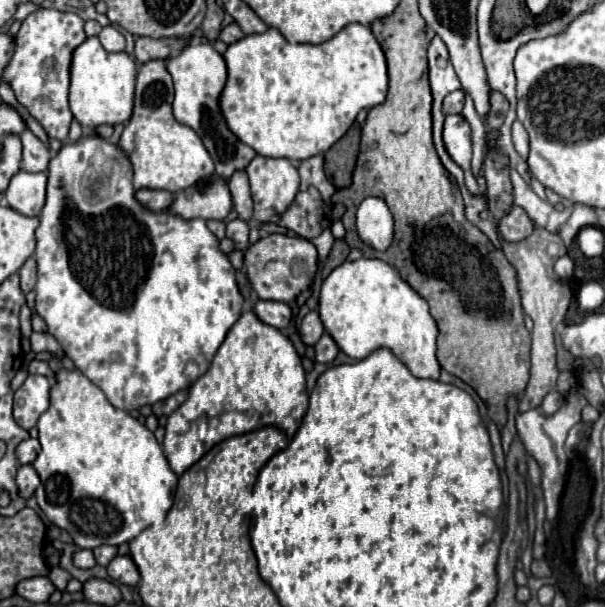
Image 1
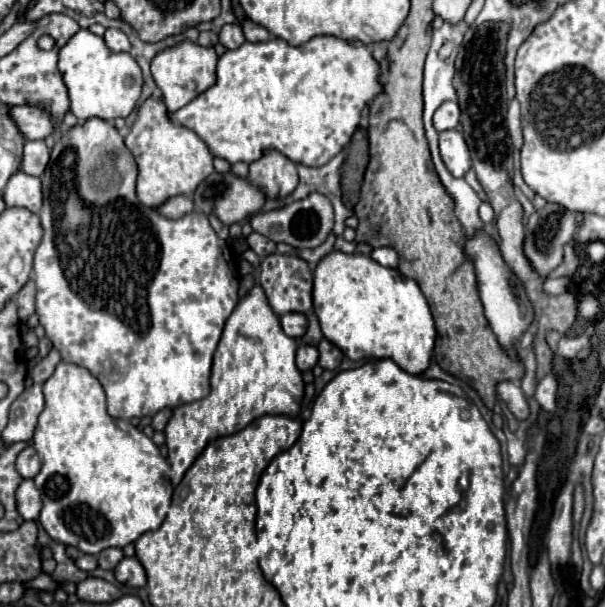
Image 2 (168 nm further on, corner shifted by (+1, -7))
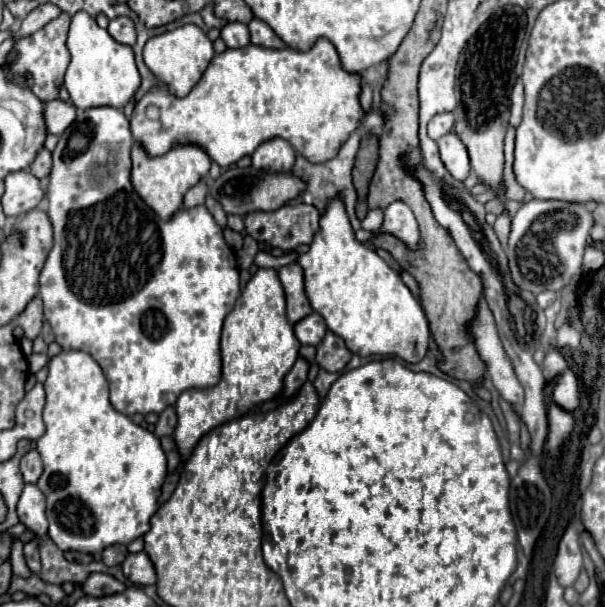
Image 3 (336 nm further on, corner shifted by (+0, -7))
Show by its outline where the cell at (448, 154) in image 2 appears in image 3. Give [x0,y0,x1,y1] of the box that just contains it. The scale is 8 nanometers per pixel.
[439,131,469,179]

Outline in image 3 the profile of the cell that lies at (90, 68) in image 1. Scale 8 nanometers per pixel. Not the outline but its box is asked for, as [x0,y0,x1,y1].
[65,11,141,109]

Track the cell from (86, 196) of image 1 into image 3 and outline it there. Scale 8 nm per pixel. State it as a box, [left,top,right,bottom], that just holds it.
[39,107,239,415]

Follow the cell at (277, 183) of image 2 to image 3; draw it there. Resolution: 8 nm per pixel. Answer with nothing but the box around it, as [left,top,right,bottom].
[251,137,295,171]

